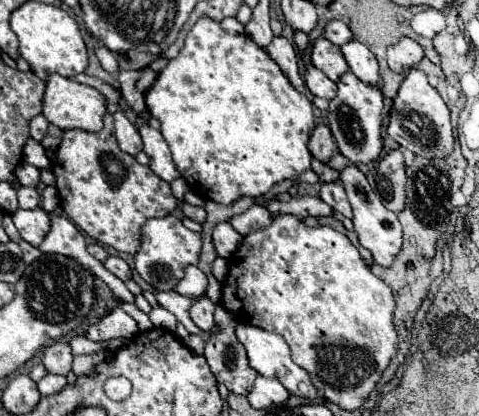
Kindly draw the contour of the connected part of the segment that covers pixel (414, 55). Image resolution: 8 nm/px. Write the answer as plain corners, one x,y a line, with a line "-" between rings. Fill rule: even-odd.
403,36
397,44
389,46
387,62
393,72
403,72
407,68
413,68
421,60
423,60
423,48
407,36

